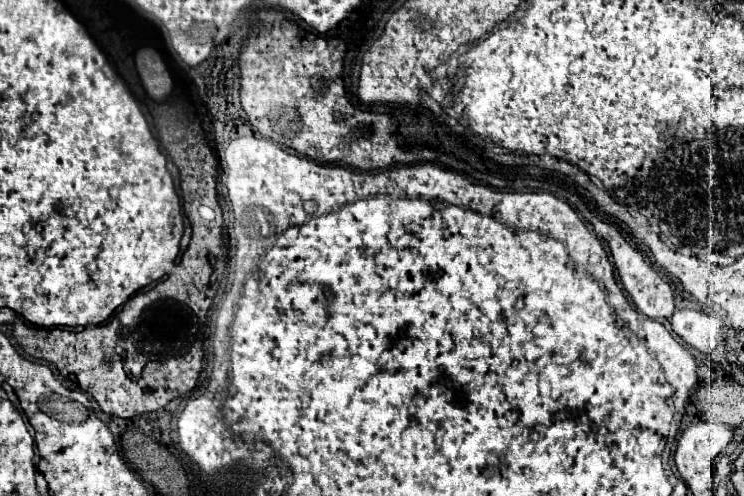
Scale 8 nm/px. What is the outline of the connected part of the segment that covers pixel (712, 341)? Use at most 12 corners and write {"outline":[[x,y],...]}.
{"outline":[[675,310],[671,326],[705,354],[717,348],[721,320],[699,310]]}

